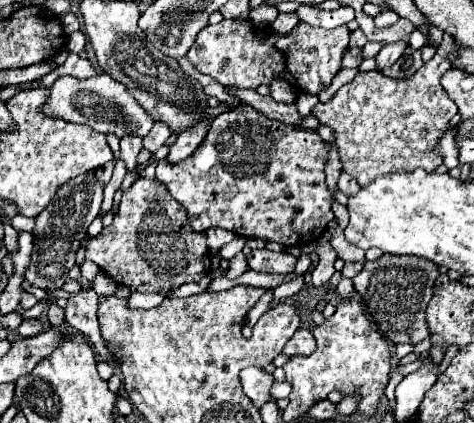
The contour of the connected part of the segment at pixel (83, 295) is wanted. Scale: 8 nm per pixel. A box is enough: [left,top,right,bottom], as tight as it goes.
[64,287,112,361]

